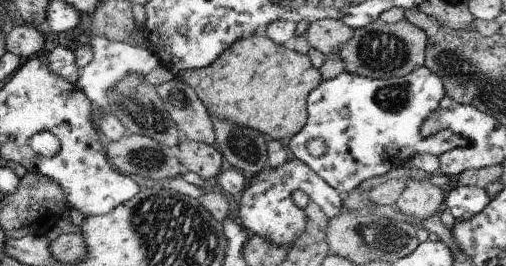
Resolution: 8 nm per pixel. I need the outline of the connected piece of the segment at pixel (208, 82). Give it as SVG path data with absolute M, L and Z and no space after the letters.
M261 32L252 33L230 44L212 64L200 70L181 71L177 79L194 90L194 94L204 105L210 118L238 124L242 128L251 128L262 133L268 140L285 143L306 124L306 98L315 86L321 82L320 72L312 67L307 55L298 54L278 46Z

